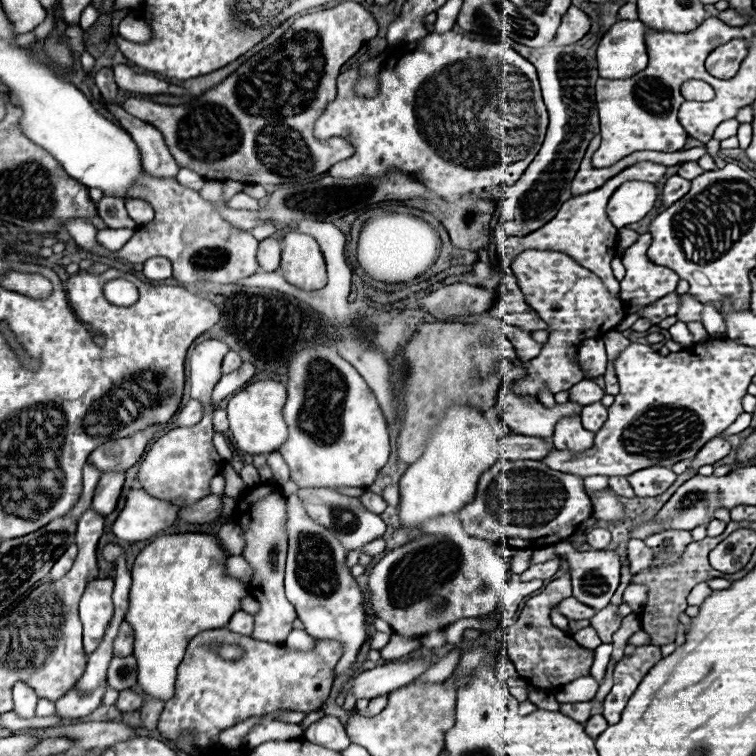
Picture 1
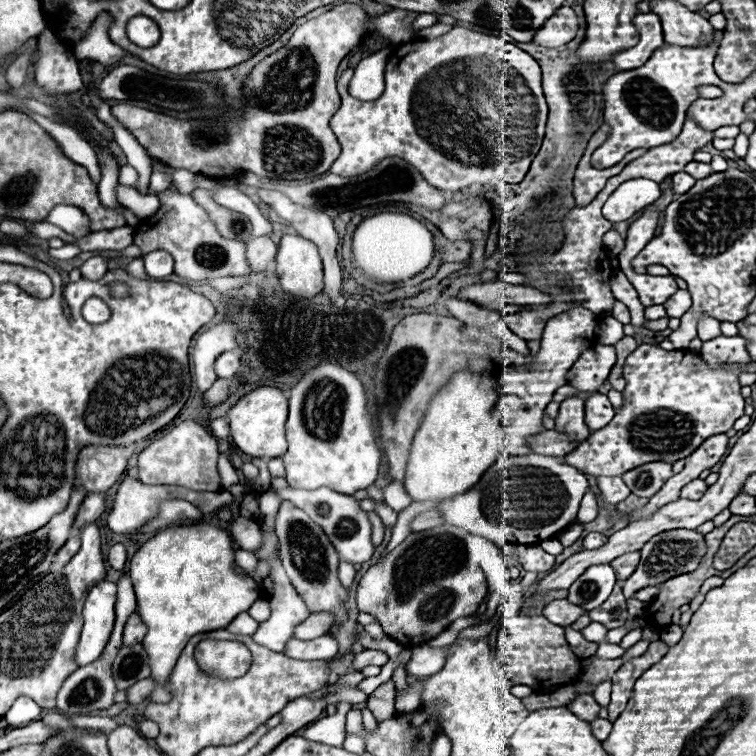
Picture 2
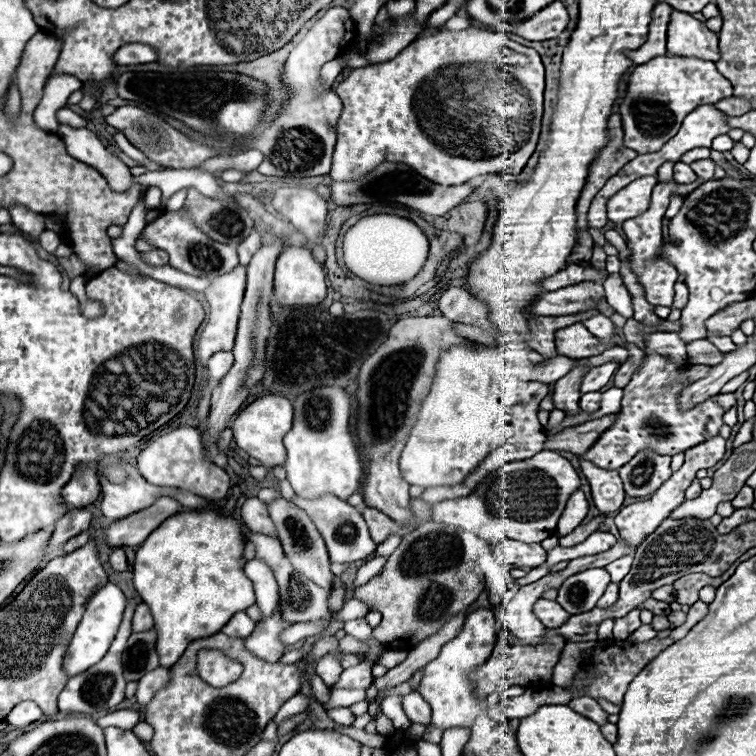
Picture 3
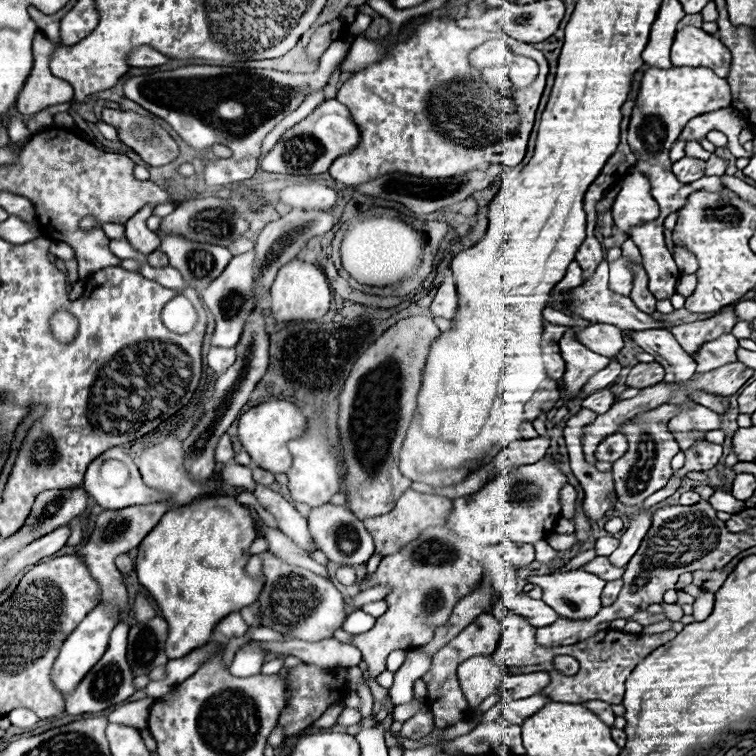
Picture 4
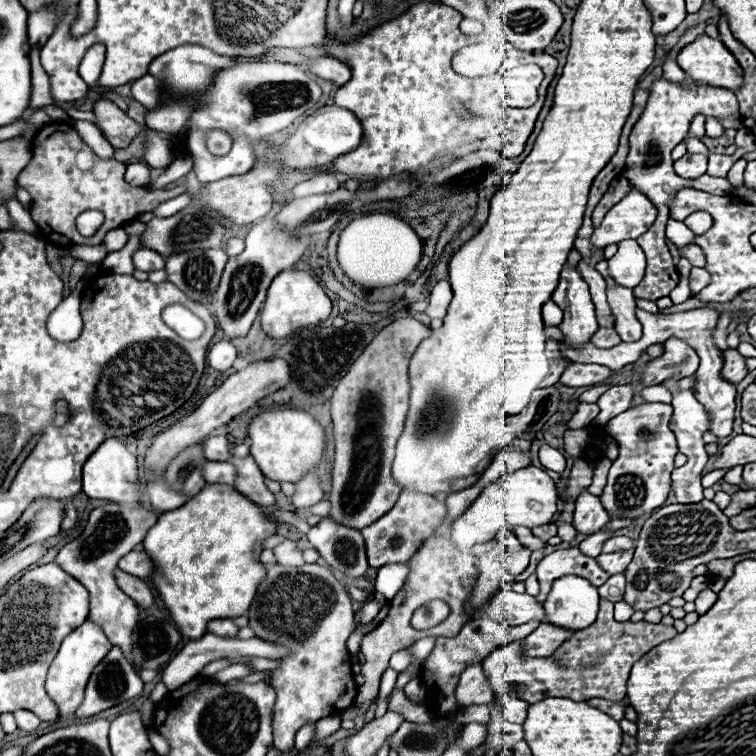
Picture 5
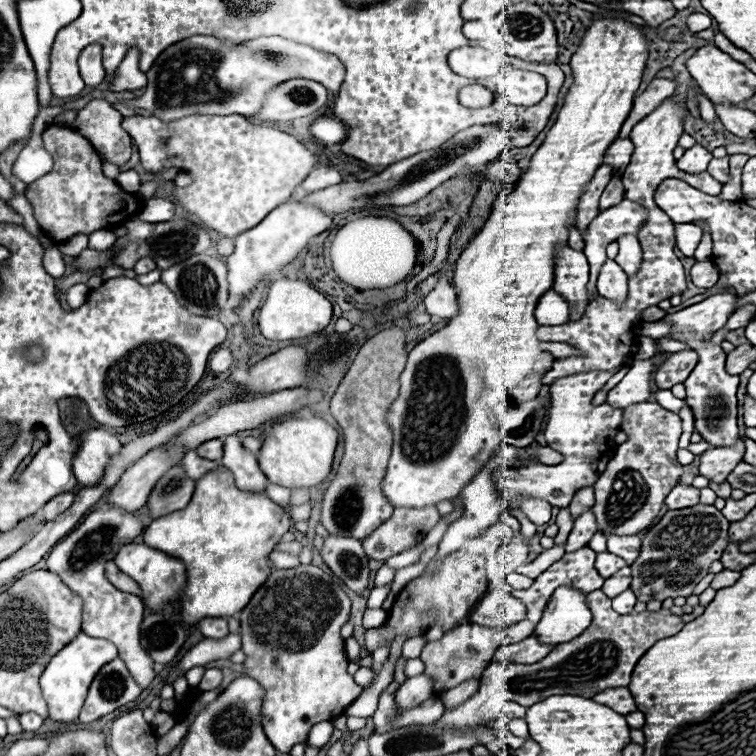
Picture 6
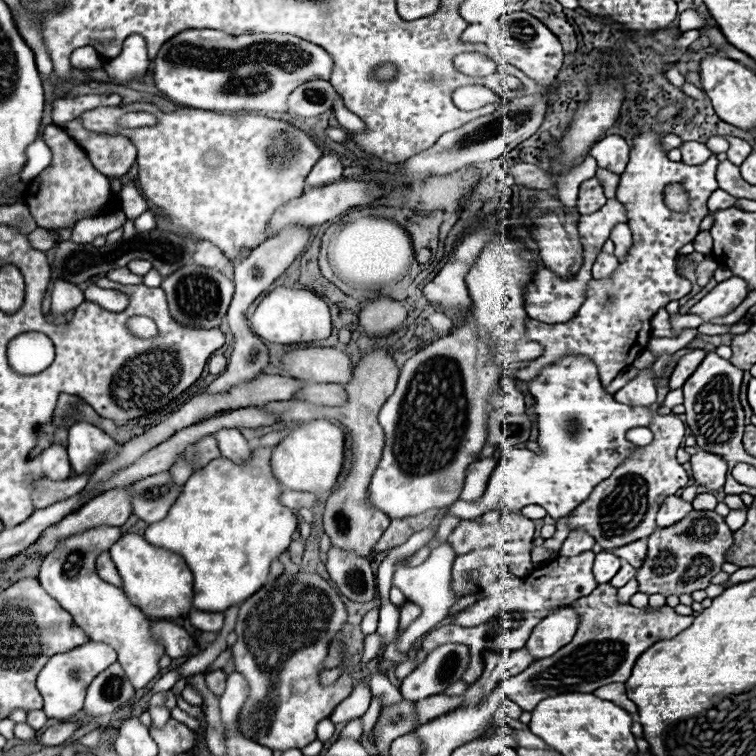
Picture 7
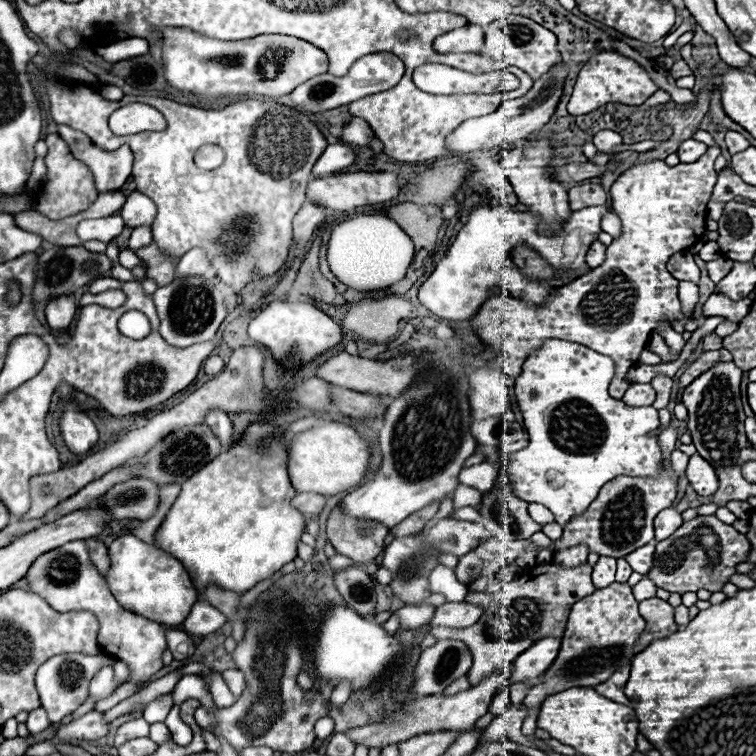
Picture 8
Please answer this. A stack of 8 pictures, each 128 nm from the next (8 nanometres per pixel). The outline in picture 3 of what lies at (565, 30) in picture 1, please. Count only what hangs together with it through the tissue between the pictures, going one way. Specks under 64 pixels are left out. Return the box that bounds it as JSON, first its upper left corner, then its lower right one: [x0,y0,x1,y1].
[506,2,570,42]

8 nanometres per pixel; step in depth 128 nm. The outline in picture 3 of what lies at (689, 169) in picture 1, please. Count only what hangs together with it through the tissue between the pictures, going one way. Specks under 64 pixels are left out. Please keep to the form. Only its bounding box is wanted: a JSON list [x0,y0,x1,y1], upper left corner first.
[690,158,714,180]

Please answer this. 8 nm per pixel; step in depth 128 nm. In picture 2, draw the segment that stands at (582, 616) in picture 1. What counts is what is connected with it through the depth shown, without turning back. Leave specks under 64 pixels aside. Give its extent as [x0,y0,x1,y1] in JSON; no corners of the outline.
[544,600,588,626]

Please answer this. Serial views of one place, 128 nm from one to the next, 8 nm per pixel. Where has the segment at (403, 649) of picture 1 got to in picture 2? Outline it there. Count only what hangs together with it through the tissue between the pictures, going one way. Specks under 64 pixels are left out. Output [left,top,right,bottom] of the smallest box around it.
[354,650,390,670]

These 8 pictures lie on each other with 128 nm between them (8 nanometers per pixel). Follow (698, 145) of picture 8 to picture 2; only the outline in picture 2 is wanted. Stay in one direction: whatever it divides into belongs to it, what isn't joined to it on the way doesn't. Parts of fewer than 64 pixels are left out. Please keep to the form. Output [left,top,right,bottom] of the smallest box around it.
[672,172,696,196]

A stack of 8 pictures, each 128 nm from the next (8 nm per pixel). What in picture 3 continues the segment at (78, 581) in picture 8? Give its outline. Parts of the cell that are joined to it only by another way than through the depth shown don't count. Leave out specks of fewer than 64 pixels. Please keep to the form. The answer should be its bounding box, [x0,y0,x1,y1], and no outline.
[106,496,184,548]

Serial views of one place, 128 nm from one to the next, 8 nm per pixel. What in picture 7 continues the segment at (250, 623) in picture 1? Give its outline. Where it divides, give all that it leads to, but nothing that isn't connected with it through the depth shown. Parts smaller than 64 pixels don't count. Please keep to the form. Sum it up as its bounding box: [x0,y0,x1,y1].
[190,612,224,632]

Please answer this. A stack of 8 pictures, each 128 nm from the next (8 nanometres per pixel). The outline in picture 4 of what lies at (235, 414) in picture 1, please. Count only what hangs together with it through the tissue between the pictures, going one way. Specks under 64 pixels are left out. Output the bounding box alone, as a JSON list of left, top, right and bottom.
[238,400,306,474]

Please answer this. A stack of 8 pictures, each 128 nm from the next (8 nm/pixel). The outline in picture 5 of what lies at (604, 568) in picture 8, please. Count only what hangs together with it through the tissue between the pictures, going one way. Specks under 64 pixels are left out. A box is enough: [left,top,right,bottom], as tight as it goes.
[598,550,634,574]

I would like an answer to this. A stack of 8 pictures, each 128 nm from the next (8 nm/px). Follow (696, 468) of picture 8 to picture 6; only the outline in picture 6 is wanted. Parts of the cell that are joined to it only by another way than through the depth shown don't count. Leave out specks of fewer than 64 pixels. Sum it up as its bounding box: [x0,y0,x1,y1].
[700,440,746,482]

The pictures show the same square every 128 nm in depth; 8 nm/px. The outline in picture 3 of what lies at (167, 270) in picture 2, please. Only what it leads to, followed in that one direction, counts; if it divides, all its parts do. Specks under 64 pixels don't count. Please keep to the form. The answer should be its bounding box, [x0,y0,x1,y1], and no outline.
[140,250,168,266]

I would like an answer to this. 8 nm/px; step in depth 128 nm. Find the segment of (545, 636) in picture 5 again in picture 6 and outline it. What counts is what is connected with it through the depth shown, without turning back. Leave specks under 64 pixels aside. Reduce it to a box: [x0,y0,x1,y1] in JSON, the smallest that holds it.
[494,634,552,664]

